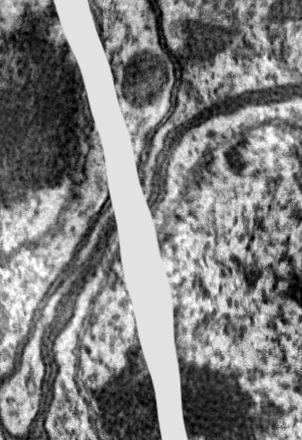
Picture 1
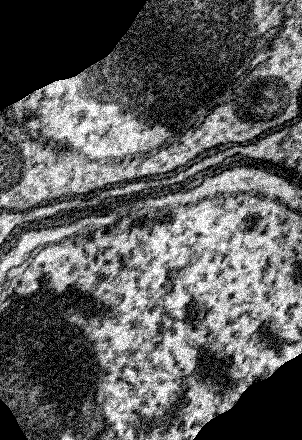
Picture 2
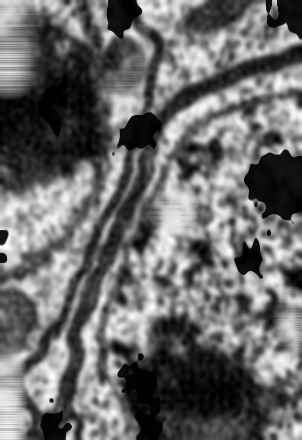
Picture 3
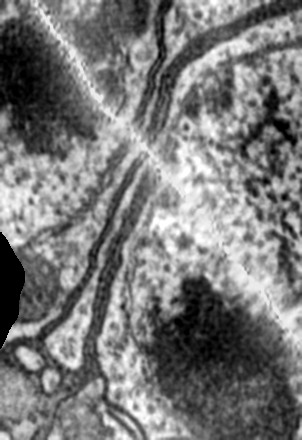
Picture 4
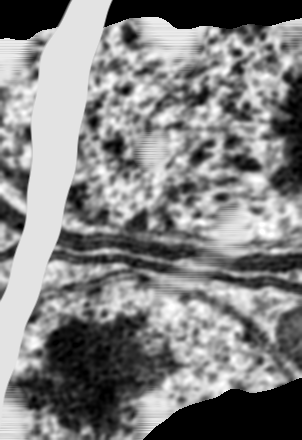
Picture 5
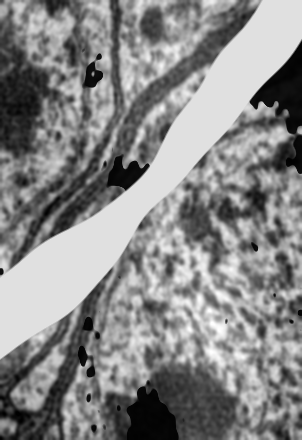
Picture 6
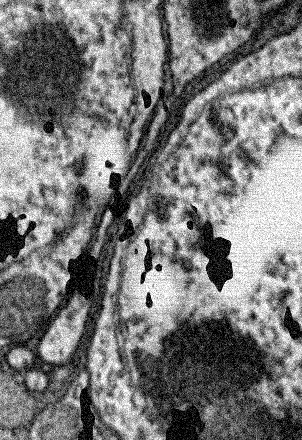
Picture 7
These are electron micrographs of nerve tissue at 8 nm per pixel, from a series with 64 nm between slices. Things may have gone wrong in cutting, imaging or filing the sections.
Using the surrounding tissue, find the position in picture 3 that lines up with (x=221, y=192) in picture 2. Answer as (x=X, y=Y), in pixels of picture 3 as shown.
(x=169, y=155)

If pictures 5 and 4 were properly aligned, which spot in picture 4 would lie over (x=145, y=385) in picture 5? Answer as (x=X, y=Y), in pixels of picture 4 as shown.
(x=25, y=119)

